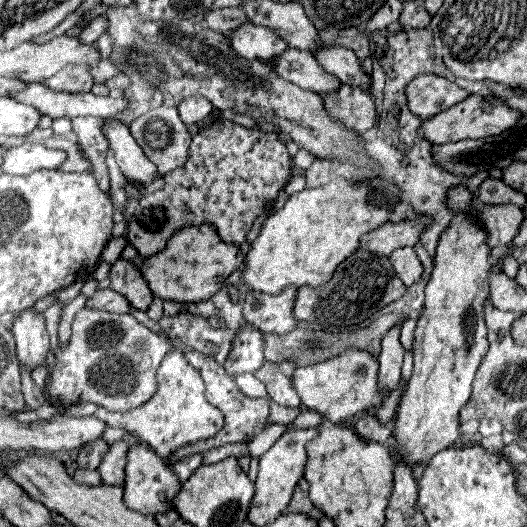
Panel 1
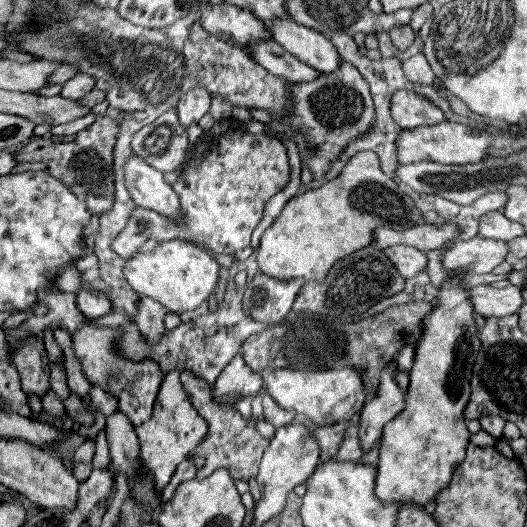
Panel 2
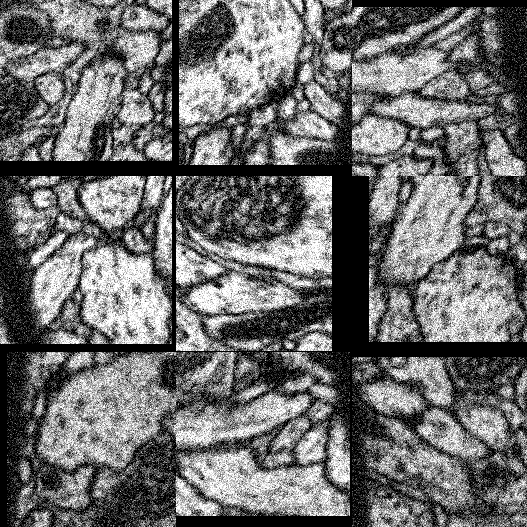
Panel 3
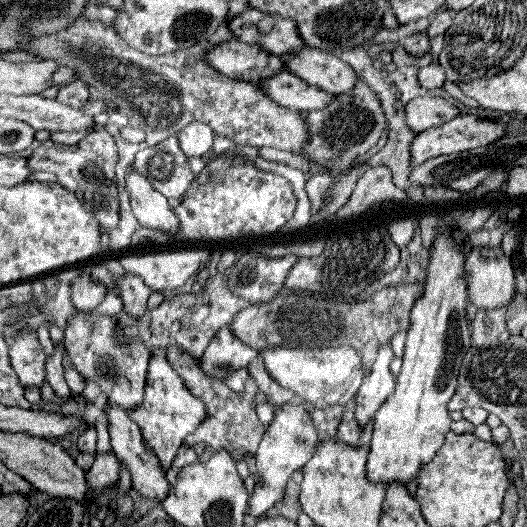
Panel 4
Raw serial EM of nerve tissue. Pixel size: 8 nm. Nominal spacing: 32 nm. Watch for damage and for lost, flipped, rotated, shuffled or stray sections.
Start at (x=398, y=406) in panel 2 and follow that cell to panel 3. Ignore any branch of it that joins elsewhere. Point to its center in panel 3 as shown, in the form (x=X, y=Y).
(x=152, y=199)

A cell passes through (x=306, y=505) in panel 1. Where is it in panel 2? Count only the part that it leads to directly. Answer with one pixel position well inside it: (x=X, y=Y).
(x=289, y=521)

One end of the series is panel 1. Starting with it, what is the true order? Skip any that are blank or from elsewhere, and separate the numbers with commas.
1, 3, 4, 2

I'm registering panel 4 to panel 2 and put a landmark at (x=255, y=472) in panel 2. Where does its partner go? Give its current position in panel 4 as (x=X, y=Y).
(x=255, y=458)

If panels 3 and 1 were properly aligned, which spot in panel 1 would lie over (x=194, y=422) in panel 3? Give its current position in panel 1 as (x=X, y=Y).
(x=4, y=431)

